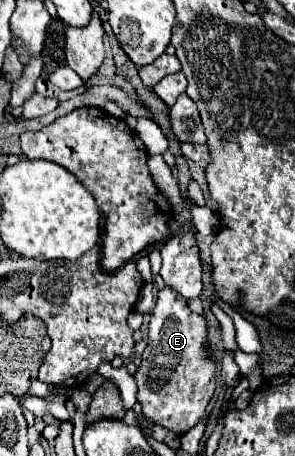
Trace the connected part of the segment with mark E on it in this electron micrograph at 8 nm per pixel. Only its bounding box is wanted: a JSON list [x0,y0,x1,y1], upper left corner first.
[136,285,216,433]

